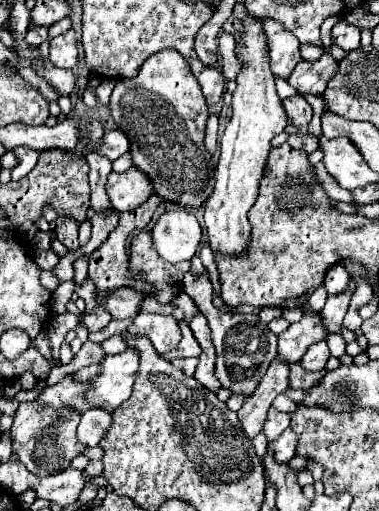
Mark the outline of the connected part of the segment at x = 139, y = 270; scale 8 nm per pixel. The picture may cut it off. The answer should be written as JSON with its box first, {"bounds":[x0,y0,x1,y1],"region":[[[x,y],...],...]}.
{"bounds":[129,229,191,303],"region":[[[143,229],[139,235],[133,237],[131,243],[131,257],[129,257],[129,269],[135,279],[149,281],[155,287],[153,297],[159,303],[169,303],[171,297],[179,295],[183,291],[183,277],[187,269],[191,267],[189,261],[183,263],[167,263],[151,245],[151,233]]]}

